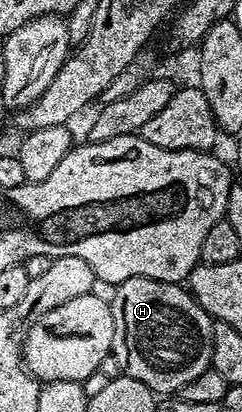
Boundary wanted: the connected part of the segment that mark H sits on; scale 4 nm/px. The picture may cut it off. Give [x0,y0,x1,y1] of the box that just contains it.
[111,277,214,395]

